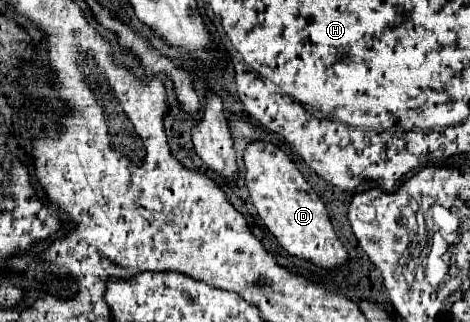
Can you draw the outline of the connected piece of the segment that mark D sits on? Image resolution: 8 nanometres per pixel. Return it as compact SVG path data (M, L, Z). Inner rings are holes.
M266 141L248 143L244 149L244 183L264 225L290 255L304 257L314 265L328 269L342 267L346 263L346 249L340 245L332 229L324 203L284 151Z

